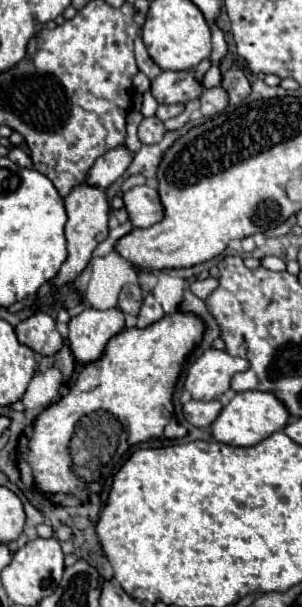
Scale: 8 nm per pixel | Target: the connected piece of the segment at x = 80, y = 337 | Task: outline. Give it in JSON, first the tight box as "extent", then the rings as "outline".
{"extent":[69,309,125,363],"outline":[[[85,309],[69,321],[69,347],[75,359],[83,363],[97,361],[105,343],[125,329],[125,317],[119,309]]]}

